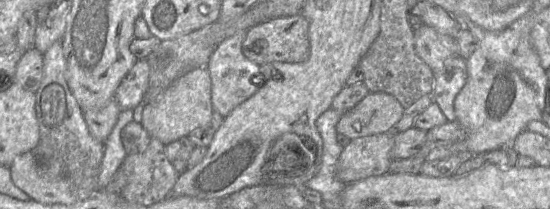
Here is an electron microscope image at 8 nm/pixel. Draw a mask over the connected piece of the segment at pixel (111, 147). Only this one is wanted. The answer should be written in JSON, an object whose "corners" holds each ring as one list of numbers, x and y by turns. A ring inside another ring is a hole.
{"corners":[[122,110,110,135,103,142,103,158,98,177,98,189,104,189,128,155,121,140,121,131,133,121,133,110]]}

